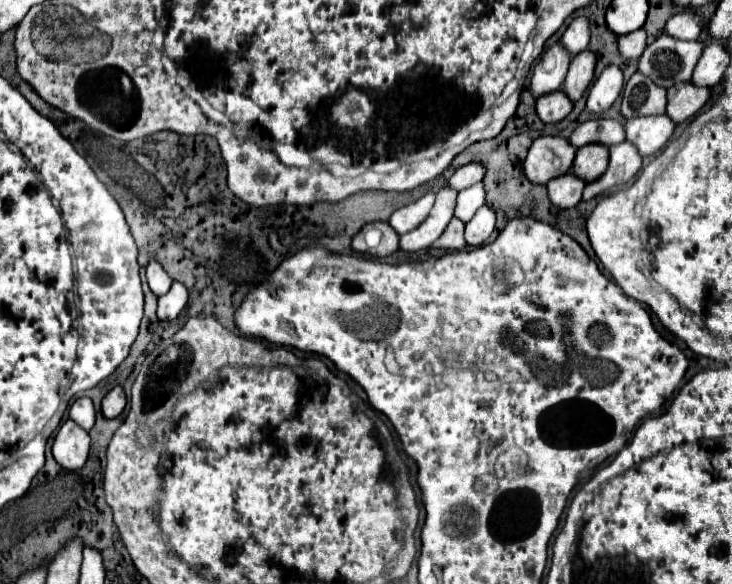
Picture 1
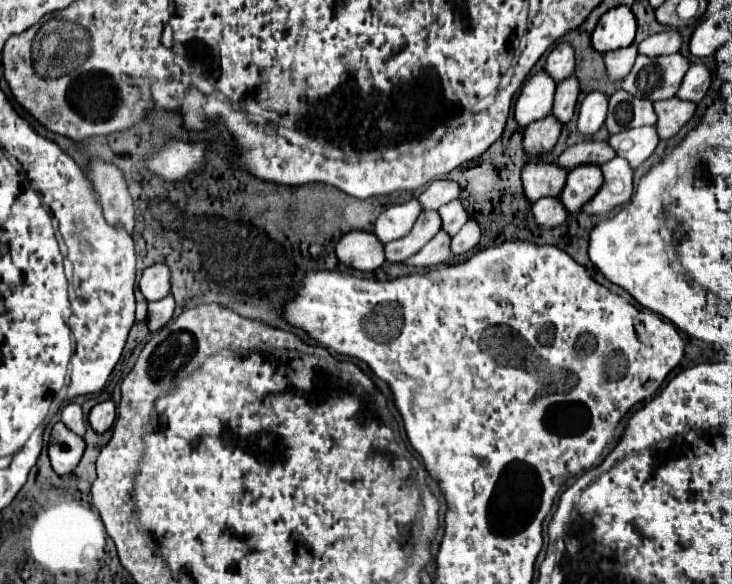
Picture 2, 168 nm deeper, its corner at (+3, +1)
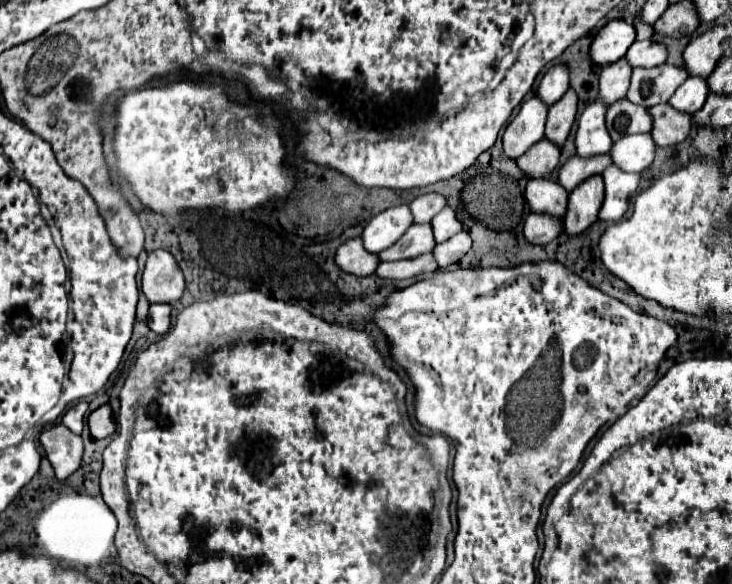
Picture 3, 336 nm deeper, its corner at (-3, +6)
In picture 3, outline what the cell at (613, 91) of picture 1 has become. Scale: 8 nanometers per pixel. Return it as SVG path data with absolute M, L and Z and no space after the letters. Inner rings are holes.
M601 100L591 102L583 110L575 136L575 146L579 156L593 156L611 150L613 140L605 126L605 114L607 114L607 104Z

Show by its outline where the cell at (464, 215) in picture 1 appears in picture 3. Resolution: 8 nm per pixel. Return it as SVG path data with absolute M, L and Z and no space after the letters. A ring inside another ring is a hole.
M445 206L439 212L439 216L435 216L431 220L431 226L433 226L433 234L435 234L437 242L445 242L445 240L449 240L451 236L455 236L457 232L463 230L461 220L457 218L457 214L455 214L455 210L451 206Z

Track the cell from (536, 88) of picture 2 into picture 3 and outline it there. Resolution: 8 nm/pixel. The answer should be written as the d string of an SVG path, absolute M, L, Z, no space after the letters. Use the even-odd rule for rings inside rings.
M533 96L521 104L517 116L503 134L503 150L507 156L519 158L519 154L527 152L529 146L543 138L547 112L549 106L539 100L539 96Z

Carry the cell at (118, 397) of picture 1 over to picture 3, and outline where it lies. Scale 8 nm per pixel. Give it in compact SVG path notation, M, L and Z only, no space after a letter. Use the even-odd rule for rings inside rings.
M103 404L89 414L89 430L93 438L107 438L115 432L115 414L111 404Z

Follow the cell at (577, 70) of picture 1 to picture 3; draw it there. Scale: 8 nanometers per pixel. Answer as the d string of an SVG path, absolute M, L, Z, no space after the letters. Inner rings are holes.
M569 88L567 94L563 94L563 98L549 108L545 138L555 142L557 146L563 146L575 122L575 114L577 114L577 94L573 88Z

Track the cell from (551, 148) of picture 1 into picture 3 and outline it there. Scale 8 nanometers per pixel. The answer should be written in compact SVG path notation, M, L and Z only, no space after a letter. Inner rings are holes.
M531 178L525 188L525 198L533 212L547 212L563 218L567 210L567 190L553 178Z

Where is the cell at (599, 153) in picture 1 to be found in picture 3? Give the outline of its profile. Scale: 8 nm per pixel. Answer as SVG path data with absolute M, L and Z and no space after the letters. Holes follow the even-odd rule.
M591 176L569 192L569 204L563 218L567 234L581 234L597 220L603 202L603 178Z

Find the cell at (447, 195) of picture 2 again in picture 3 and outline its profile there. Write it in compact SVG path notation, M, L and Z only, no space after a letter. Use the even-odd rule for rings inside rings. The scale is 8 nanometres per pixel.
M429 192L429 194L417 196L409 206L415 222L429 222L435 214L439 214L439 210L443 210L445 204L447 204L447 198L443 194Z

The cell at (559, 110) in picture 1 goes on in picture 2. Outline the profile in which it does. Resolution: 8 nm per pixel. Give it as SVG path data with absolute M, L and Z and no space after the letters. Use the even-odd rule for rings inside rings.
M553 115L547 119L541 119L537 123L531 123L523 133L523 151L529 159L545 157L553 151L557 139L561 133L561 123Z

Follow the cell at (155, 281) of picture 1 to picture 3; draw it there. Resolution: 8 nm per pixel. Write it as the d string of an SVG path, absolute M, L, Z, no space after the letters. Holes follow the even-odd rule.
M155 250L149 254L141 280L141 290L151 304L153 302L173 304L181 298L183 272L177 266L171 252Z

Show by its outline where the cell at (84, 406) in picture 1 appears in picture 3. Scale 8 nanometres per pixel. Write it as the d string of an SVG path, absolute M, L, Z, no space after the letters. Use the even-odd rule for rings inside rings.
M77 402L73 406L67 408L67 412L63 414L63 424L75 432L75 434L81 434L83 430L83 418L85 418L85 412L87 412L87 402Z

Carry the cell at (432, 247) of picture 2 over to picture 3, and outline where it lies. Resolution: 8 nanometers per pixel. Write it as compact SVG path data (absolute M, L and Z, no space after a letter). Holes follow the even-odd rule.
M433 252L421 254L417 258L411 260L397 260L397 262L381 262L377 272L381 278L391 278L391 280L403 280L403 278L413 278L425 272L435 272L437 260L433 256Z

